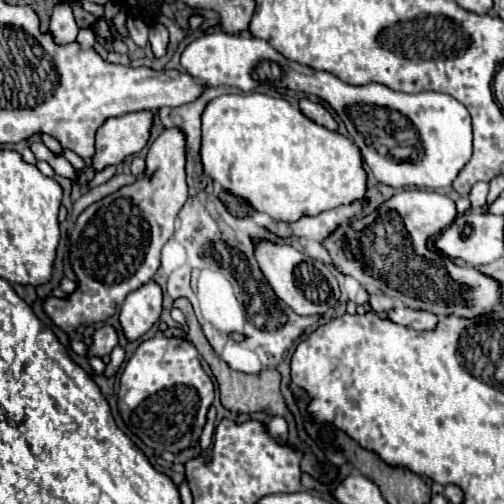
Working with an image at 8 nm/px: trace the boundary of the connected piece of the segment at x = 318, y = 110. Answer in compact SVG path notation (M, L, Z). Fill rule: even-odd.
M302 98L302 100L300 100L300 110L302 110L310 120L314 120L316 124L320 124L320 126L324 126L324 128L328 128L328 130L336 130L336 128L338 128L338 124L336 124L336 120L332 118L332 114L330 114L320 102L312 102L312 100L308 100L308 98Z

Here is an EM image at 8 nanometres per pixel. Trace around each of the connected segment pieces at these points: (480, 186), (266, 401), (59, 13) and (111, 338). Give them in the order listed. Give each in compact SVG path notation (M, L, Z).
M478 182L472 192L468 194L472 206L484 206L486 204L486 194L488 194L488 184L486 182Z
M180 298L174 302L176 308L180 308L186 316L186 322L188 322L188 334L186 334L186 340L192 342L196 346L196 350L200 352L200 356L208 362L208 366L212 368L212 374L216 376L216 382L218 382L218 390L220 390L220 400L222 400L222 406L232 410L232 412L244 412L244 414L252 414L252 412L268 412L268 414L278 414L278 416L284 416L288 422L292 422L292 416L290 416L290 410L284 402L284 396L280 392L280 372L276 368L266 368L262 370L260 374L244 374L244 372L236 372L232 370L224 360L220 360L220 356L216 356L216 352L212 350L212 346L208 344L196 316L194 316L194 310L192 310L192 304L186 300L186 298Z
M58 4L54 8L54 14L52 14L52 20L50 20L50 30L54 34L54 40L58 44L68 44L68 42L74 42L76 36L78 36L78 24L74 20L74 14L72 14L72 6L70 4Z
M104 324L94 332L94 342L88 350L88 356L106 356L112 352L112 348L118 344L118 332L114 326Z

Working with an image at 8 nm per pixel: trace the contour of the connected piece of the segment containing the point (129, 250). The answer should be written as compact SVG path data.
M164 130L150 146L146 172L134 184L120 188L104 200L88 206L70 236L72 268L78 274L78 290L68 300L46 298L44 310L56 326L76 338L80 324L108 320L124 298L152 280L160 266L160 250L174 234L174 220L188 198L186 186L186 136L180 130Z

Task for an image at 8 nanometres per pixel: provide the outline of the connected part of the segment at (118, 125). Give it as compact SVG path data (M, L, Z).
M130 112L108 118L96 132L96 154L92 166L96 172L108 164L120 164L124 158L138 154L150 138L154 112Z

